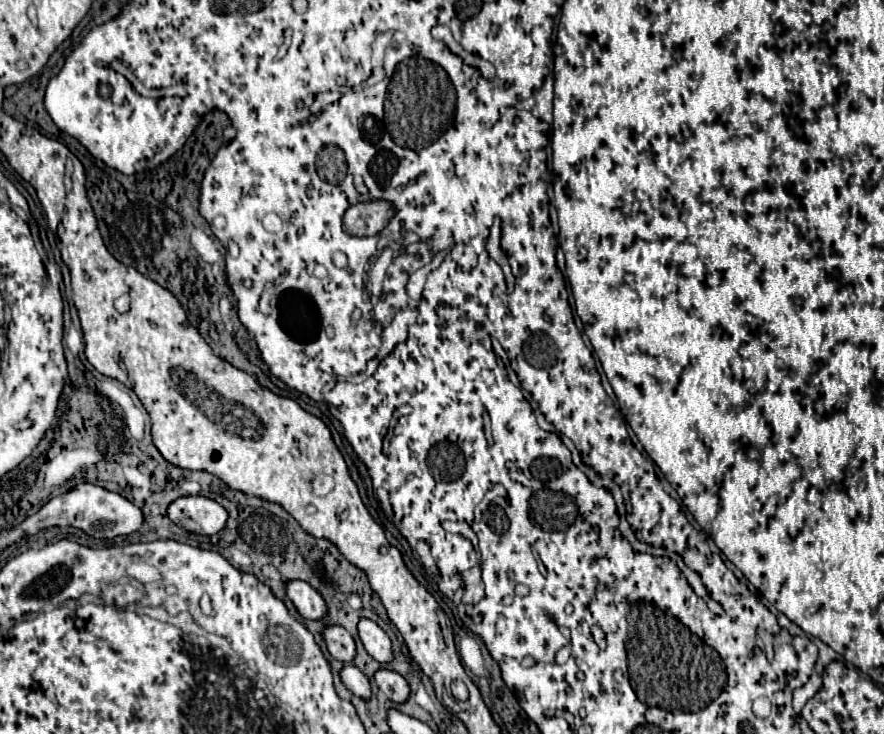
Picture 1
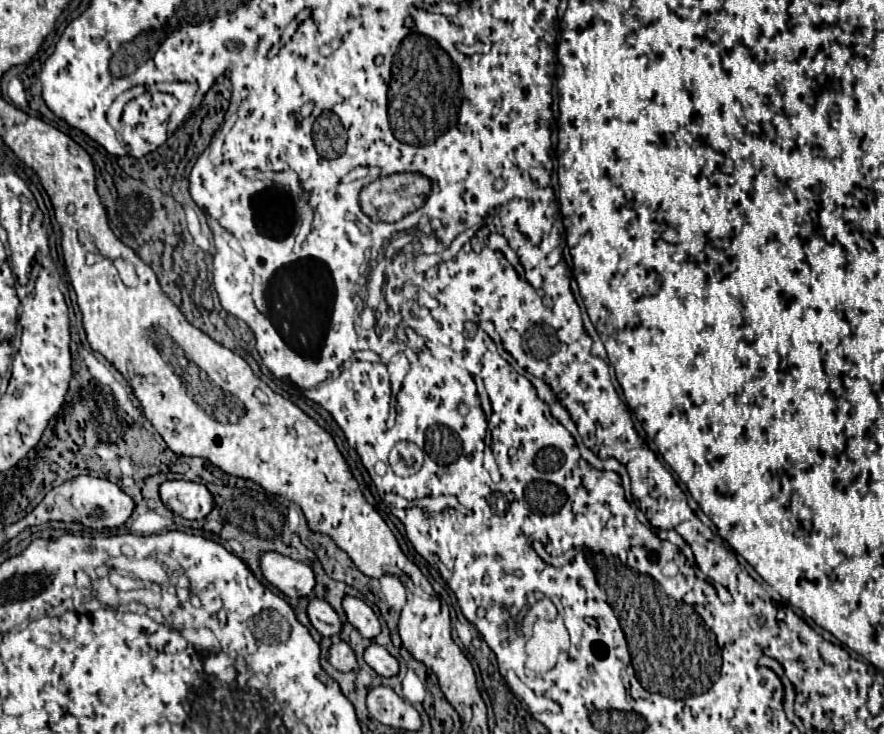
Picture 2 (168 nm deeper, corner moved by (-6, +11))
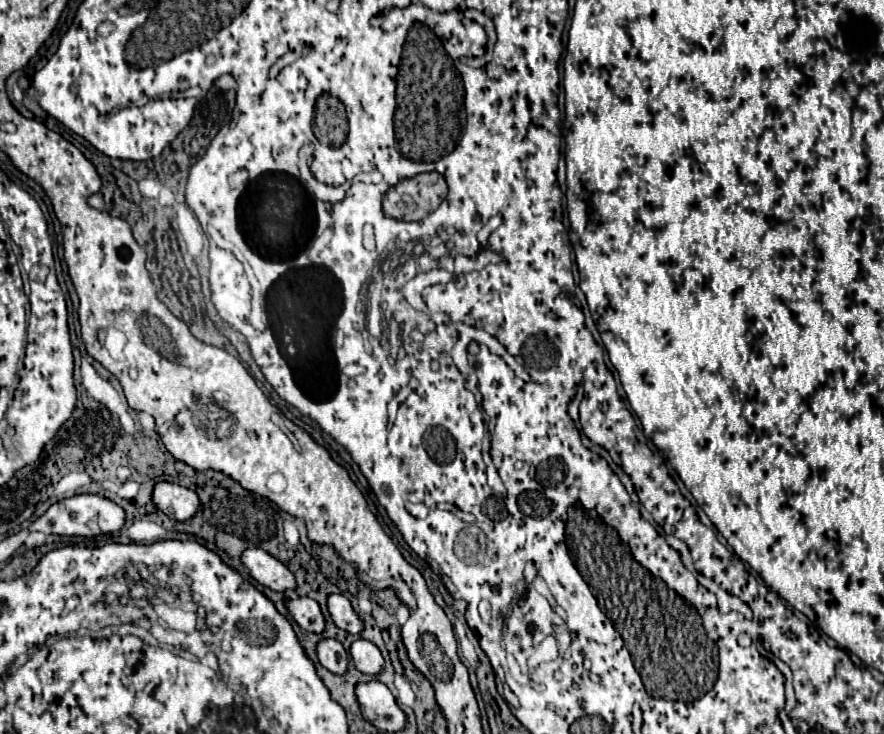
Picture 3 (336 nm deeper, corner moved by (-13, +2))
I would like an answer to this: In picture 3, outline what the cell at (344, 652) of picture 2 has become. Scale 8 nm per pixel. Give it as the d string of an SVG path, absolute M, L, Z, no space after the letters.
M322 639L322 641L318 641L316 653L318 653L320 665L326 667L328 671L338 673L338 675L342 675L346 671L348 651L336 639Z

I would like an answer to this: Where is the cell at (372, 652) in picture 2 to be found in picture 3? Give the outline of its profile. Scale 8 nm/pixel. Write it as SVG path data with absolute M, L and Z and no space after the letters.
M356 639L350 649L348 649L352 661L354 661L354 667L362 673L370 673L370 675L376 675L382 671L382 665L384 665L384 659L380 655L380 649L366 641L366 639Z

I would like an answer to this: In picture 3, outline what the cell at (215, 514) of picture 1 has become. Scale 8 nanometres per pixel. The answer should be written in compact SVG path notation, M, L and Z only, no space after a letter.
M158 481L154 485L152 501L164 515L168 515L170 519L176 517L176 521L190 519L200 507L200 499L194 491L168 481Z

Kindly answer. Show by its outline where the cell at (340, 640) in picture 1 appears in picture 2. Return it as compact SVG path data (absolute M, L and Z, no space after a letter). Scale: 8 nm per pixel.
M313 598L309 602L309 608L307 608L307 614L309 614L309 620L313 624L313 628L331 638L331 636L339 636L341 630L343 630L343 622L339 618L339 614L331 608L331 604L327 604L325 600L319 600L319 598Z

